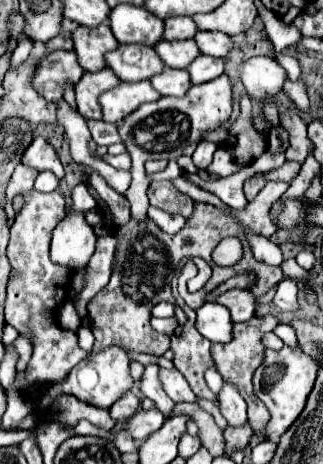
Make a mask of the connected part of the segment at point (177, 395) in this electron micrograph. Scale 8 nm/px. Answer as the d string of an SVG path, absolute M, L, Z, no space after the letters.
M161 368L161 382L173 402L197 402L197 396L193 394L191 386L175 368Z

